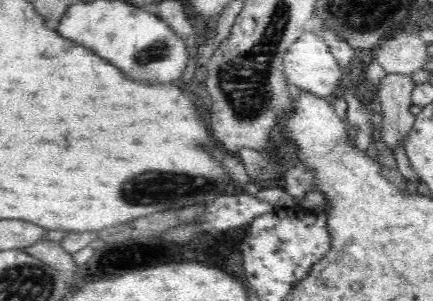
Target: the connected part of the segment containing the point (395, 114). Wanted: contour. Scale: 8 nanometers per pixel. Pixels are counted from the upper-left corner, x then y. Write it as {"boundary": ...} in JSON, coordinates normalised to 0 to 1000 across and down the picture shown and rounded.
{"boundary":[[[894,246],[878,276],[878,302],[864,326],[861,339],[868,359],[878,369],[885,395],[878,409],[882,468],[905,498],[921,475],[933,472],[942,458],[949,425],[956,419],[961,382],[945,372],[945,359],[954,349],[952,339],[952,299],[958,289],[958,272],[949,259],[949,246]]]}

